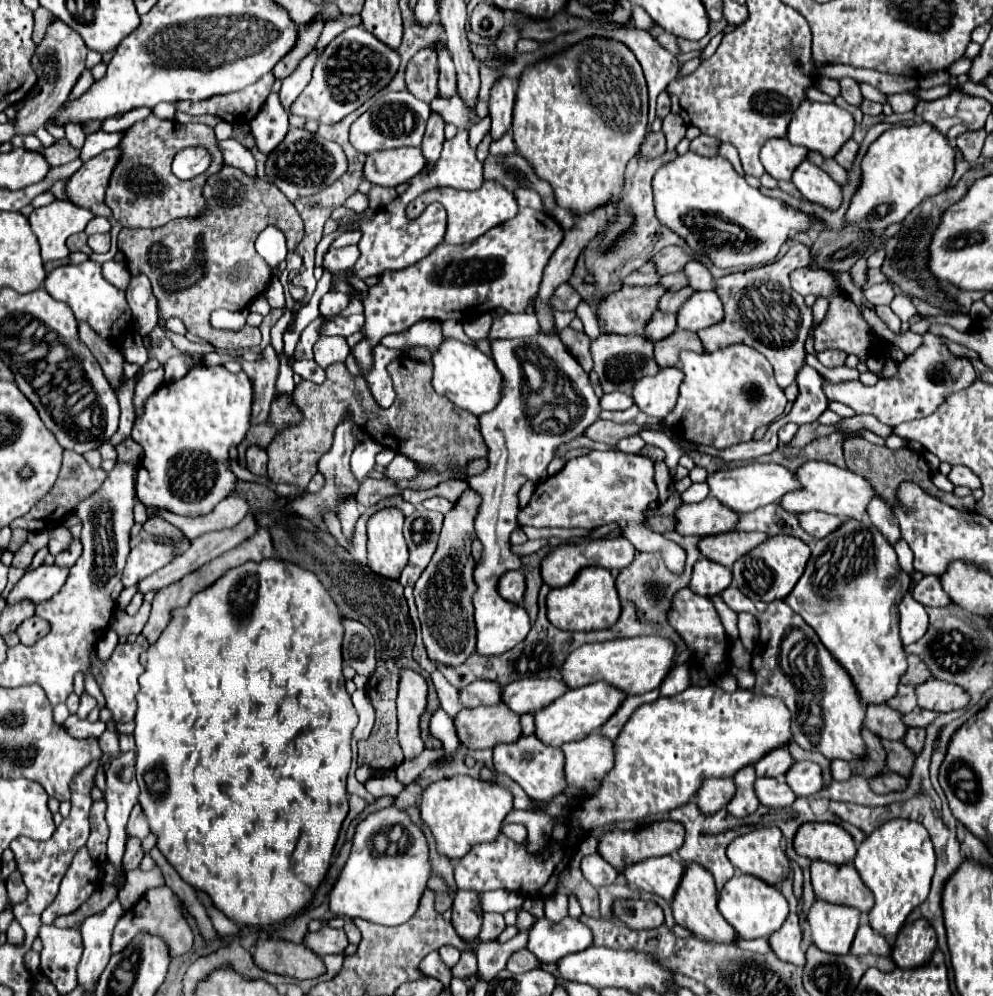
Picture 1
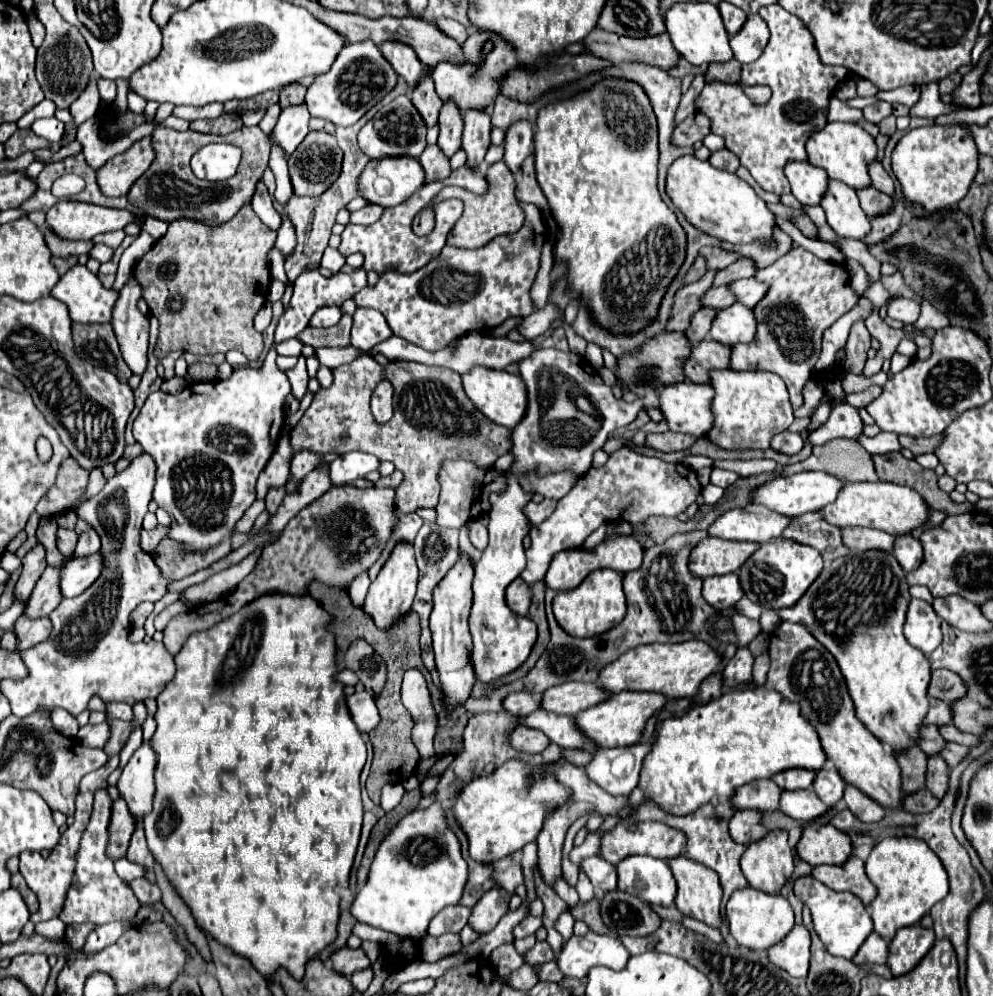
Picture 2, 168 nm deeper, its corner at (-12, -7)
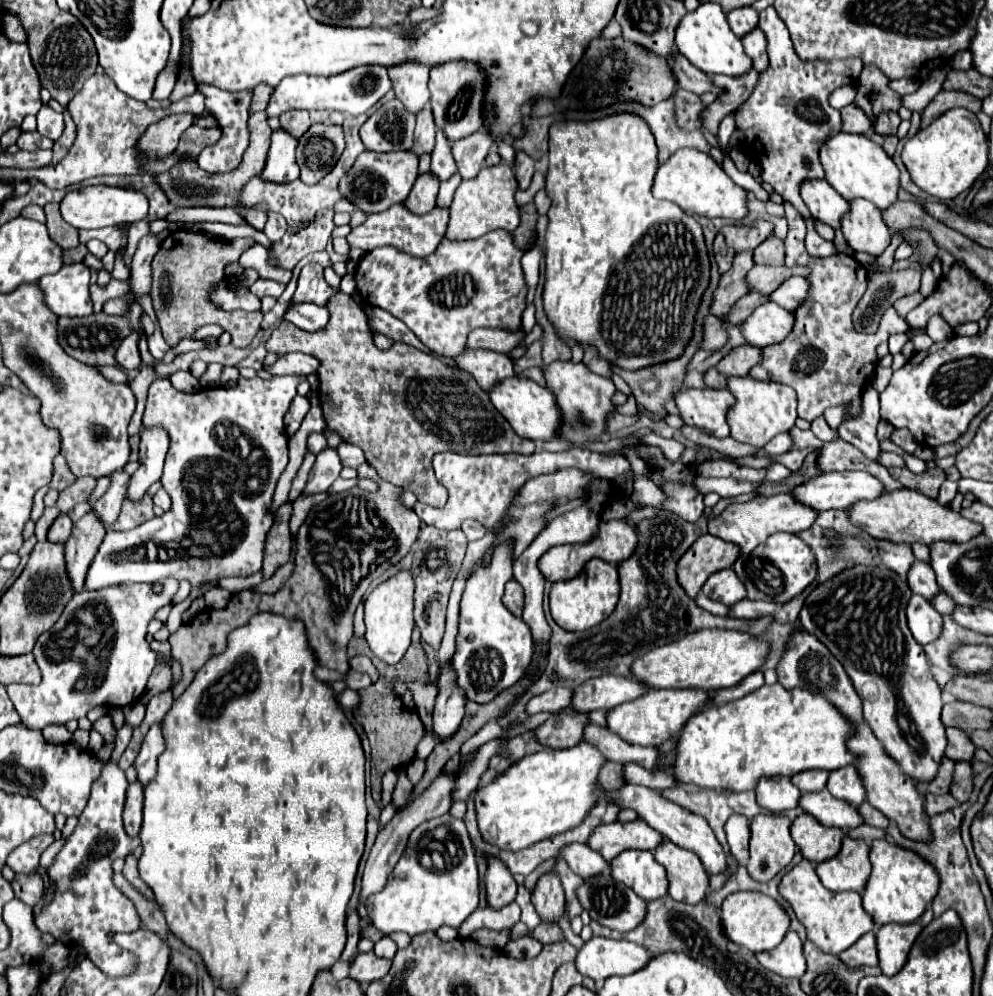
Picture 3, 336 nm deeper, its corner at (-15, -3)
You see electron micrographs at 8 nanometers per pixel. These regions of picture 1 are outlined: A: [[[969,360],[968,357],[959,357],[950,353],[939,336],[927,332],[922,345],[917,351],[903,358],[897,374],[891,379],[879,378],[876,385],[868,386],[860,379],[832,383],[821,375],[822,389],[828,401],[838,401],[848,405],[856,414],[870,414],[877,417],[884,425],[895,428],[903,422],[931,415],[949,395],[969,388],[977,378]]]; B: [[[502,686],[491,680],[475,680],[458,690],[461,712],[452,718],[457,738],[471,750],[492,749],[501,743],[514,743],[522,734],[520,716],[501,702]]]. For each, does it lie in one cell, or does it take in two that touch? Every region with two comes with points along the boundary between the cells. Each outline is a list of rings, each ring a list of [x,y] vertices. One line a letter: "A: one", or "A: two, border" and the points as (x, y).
A: one
B: two, border (500, 702), (481, 705), (462, 708)

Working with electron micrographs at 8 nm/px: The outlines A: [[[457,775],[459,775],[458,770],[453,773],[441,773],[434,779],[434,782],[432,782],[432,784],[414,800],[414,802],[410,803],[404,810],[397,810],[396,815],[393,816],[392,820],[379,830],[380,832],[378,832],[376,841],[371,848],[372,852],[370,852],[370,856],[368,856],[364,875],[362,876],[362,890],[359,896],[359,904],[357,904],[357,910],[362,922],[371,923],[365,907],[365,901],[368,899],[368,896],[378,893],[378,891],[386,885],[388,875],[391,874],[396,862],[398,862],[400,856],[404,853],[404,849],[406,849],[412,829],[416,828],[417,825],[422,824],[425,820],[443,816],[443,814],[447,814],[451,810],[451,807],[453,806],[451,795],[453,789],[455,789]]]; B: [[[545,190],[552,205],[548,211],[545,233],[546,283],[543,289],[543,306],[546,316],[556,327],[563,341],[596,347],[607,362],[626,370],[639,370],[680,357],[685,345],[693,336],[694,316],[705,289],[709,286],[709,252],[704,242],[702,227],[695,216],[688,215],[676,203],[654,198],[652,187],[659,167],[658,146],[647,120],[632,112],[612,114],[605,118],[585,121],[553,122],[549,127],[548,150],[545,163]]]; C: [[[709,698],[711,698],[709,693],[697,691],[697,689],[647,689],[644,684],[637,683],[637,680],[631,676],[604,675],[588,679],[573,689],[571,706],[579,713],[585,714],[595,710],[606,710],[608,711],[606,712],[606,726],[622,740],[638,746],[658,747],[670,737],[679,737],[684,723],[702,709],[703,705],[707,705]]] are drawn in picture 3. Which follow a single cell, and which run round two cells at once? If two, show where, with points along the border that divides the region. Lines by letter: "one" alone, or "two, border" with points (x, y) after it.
A: one
B: one
C: two, border (647, 689), (638, 697), (623, 701), (607, 710)

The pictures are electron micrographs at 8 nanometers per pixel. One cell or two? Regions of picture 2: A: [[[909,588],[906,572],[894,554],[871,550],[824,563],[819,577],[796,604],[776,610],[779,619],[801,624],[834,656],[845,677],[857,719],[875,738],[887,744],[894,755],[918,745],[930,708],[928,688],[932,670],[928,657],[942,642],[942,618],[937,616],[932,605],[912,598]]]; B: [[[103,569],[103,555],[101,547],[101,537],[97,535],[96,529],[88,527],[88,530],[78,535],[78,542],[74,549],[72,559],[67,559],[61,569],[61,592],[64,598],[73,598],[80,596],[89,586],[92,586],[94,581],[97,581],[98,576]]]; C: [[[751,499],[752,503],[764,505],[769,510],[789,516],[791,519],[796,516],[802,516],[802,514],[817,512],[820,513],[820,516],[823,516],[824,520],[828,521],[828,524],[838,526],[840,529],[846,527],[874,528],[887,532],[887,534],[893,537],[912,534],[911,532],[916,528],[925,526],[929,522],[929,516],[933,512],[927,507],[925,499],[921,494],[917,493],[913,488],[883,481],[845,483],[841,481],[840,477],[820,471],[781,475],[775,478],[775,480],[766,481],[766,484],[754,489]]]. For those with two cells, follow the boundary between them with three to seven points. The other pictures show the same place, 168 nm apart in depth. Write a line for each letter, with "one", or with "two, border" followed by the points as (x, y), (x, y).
A: two, border (912, 598), (906, 609), (903, 632), (905, 638), (927, 657)
B: two, border (101, 549), (91, 555), (73, 556)
C: two, border (845, 483), (837, 493), (836, 498), (825, 505), (820, 512)

